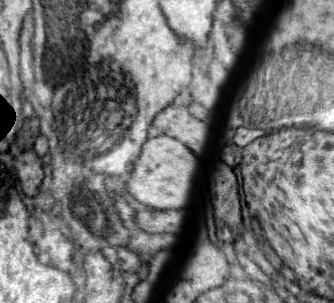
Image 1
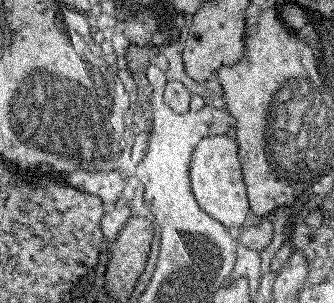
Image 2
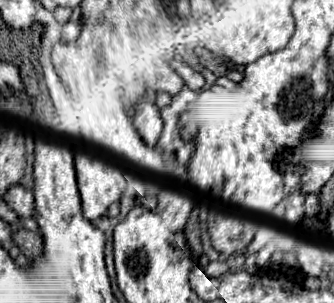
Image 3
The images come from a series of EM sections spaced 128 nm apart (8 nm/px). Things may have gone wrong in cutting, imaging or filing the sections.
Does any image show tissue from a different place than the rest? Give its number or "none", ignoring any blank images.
none

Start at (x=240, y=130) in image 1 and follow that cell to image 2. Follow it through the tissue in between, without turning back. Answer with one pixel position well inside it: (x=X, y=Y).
(x=108, y=186)

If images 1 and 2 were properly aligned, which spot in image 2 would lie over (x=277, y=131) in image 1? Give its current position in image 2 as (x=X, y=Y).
(x=68, y=172)

